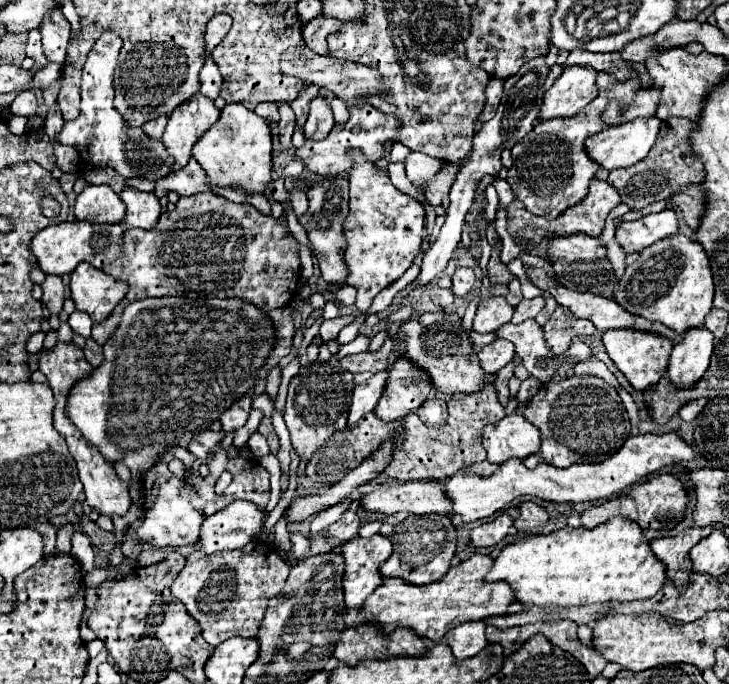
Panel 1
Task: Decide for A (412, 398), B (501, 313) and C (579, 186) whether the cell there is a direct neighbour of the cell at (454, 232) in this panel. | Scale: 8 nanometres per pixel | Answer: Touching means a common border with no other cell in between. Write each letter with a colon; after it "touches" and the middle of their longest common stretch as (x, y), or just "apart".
A: apart
B: apart
C: touches (525, 135)

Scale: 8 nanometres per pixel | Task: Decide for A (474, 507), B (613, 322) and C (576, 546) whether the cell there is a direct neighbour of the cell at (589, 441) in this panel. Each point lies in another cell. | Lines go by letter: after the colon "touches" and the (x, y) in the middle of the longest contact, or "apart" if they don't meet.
A: touches (575, 463)
B: apart
C: apart

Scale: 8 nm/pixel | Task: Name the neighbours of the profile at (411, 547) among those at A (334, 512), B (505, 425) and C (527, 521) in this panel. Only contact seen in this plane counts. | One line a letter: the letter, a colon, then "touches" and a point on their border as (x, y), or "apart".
A: apart
B: apart
C: apart

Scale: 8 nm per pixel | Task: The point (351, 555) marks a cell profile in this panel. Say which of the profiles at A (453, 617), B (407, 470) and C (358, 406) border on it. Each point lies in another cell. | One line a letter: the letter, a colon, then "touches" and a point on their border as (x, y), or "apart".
A: touches (371, 593)
B: apart
C: apart

